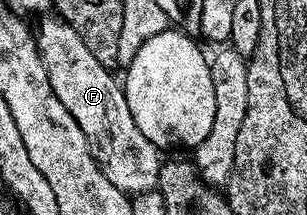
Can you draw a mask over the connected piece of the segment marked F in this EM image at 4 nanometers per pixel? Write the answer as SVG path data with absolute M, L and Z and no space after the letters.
M56 16L43 20L36 41L46 78L61 104L80 124L85 142L104 176L127 196L151 193L158 186L160 151L136 128L136 120L132 120L132 112L128 112L123 83L110 75L113 74L111 67L100 64L79 34Z

